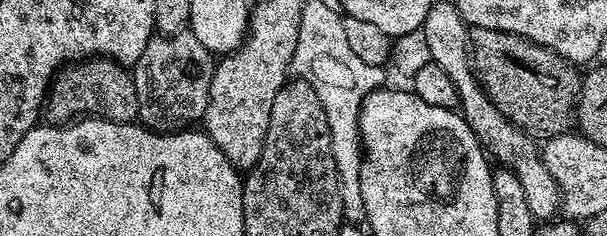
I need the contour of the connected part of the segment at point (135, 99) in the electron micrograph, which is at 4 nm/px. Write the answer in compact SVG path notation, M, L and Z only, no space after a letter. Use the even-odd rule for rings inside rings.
M93 56L88 60L66 65L57 71L57 77L53 79L53 85L49 88L43 118L49 124L68 124L78 116L102 118L108 122L133 122L138 112L139 96L135 92L132 73L126 67L119 65L118 62L112 62L109 58Z

